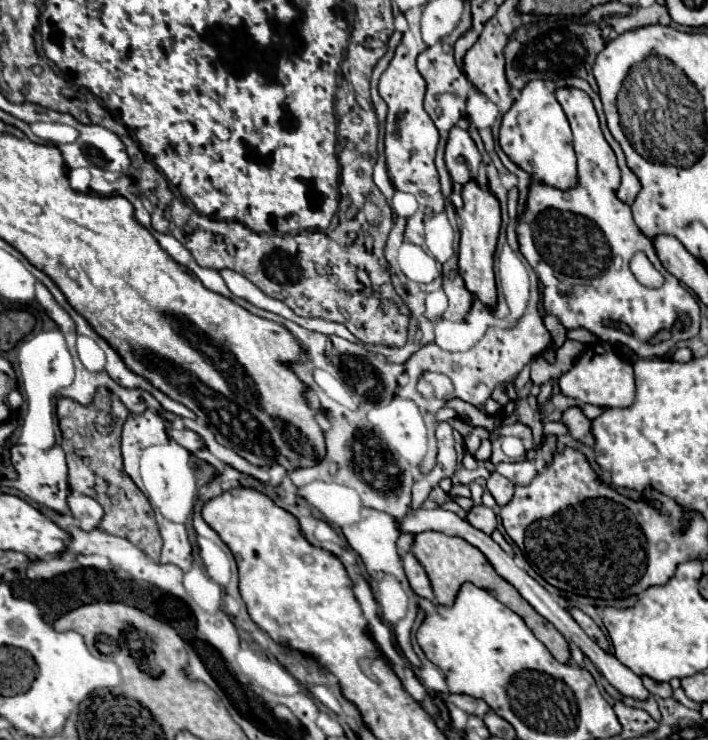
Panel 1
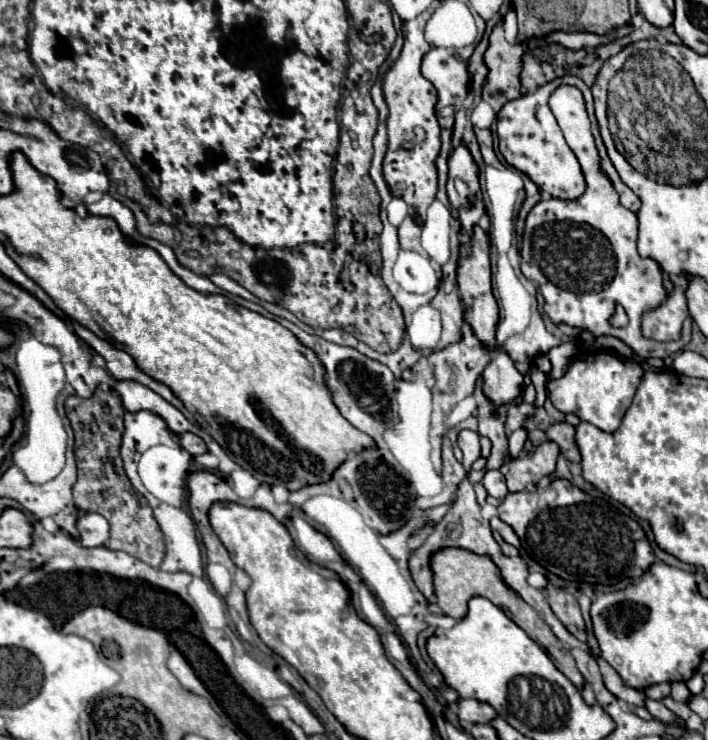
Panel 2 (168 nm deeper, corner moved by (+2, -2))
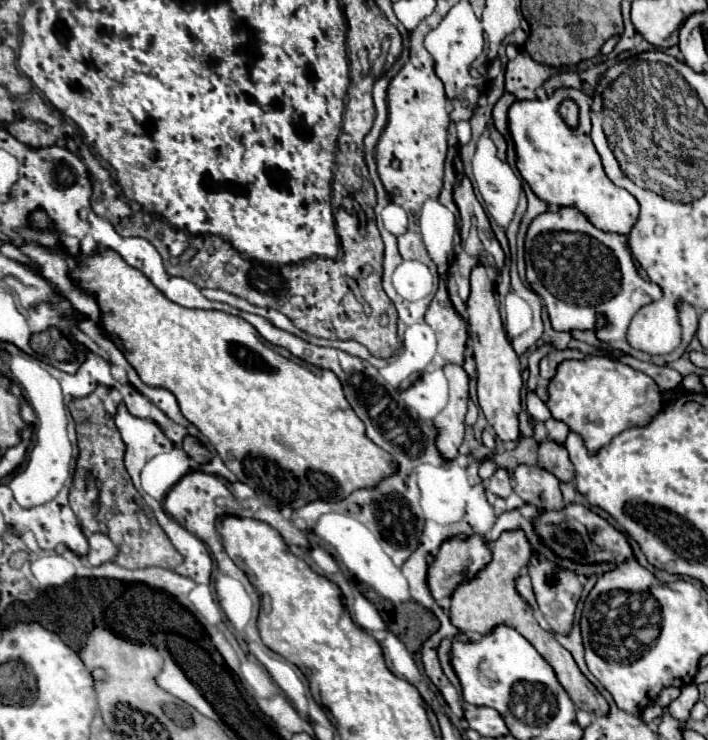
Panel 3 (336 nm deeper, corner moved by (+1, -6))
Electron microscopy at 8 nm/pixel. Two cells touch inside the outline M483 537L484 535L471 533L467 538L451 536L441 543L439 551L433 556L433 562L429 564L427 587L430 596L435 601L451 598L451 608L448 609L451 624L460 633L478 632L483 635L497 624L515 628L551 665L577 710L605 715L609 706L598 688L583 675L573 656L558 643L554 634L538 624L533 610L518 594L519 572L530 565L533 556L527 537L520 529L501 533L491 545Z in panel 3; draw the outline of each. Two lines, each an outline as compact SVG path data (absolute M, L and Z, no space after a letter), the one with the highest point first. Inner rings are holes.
M520 529L507 530L501 533L497 540L492 541L490 545L492 559L484 568L481 568L480 572L477 572L476 576L456 586L451 593L451 608L448 609L451 624L459 629L460 633L478 632L480 635L489 633L497 624L506 624L515 628L521 636L531 642L535 650L551 665L577 710L592 712L594 715L605 715L609 706L603 695L598 692L598 688L583 675L573 656L558 643L554 634L544 630L538 624L533 615L533 610L518 594L517 579L519 572L530 565L529 562L533 556L529 543Z
M471 533L467 538L451 536L441 543L439 551L433 556L433 562L429 564L428 569L427 587L433 600L450 598L456 586L476 576L477 572L480 572L481 568L484 568L492 559L490 545L483 540L483 537L484 535Z

